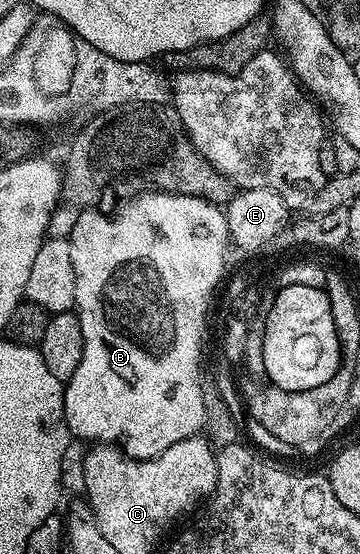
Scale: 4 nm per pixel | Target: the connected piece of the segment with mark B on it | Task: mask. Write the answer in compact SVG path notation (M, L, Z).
M142 191L135 200L127 200L122 202L117 208L118 211L114 215L104 215L98 209L85 209L80 212L75 227L71 229L68 236L71 245L71 265L75 265L75 314L79 325L83 329L83 353L79 365L75 369L75 373L64 384L65 389L65 420L69 426L70 436L81 439L93 439L97 443L116 444L117 439L125 439L123 442L123 450L131 459L153 459L156 455L162 455L167 449L171 449L171 445L175 445L184 439L190 439L193 435L198 434L205 426L205 410L203 409L203 393L201 392L201 377L203 368L201 368L201 342L205 339L205 318L211 313L214 306L209 301L209 287L214 287L213 283L217 281L217 275L221 275L221 243L225 243L225 223L221 223L221 215L217 215L217 211L213 211L213 207L209 207L206 203L197 203L197 199L185 199L182 195L172 195L166 191Z

